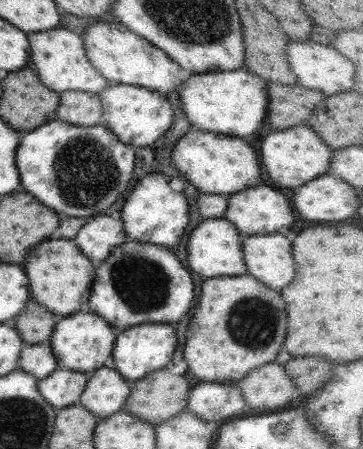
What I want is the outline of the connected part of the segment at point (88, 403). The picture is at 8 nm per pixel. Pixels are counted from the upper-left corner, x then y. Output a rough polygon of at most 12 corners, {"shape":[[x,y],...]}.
{"shape":[[102,366],[78,404],[99,419],[121,412],[131,384]]}

